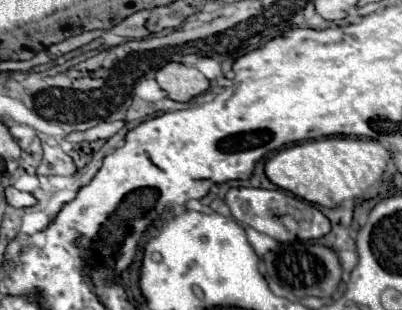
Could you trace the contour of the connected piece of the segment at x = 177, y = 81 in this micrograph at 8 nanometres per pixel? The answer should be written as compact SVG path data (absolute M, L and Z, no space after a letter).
M168 63L156 73L156 81L174 101L190 101L196 95L208 91L210 81L194 67L180 63Z

